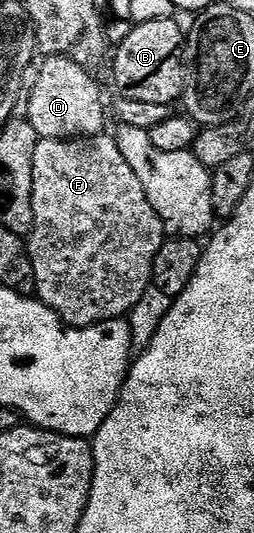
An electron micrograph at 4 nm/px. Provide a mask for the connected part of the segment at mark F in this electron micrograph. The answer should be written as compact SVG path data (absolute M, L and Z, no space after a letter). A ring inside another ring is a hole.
M102 132L93 137L63 139L45 139L38 141L33 160L33 211L35 224L33 231L27 235L29 259L35 272L33 289L37 301L42 302L51 312L61 317L61 321L69 328L97 326L101 322L110 322L116 318L125 318L139 304L143 294L147 292L153 281L153 265L159 248L167 240L167 235L155 208L151 208L151 200L147 200L147 192L143 192L143 184L139 184L139 176L131 172L131 164L123 160L123 152L119 152L116 137Z

